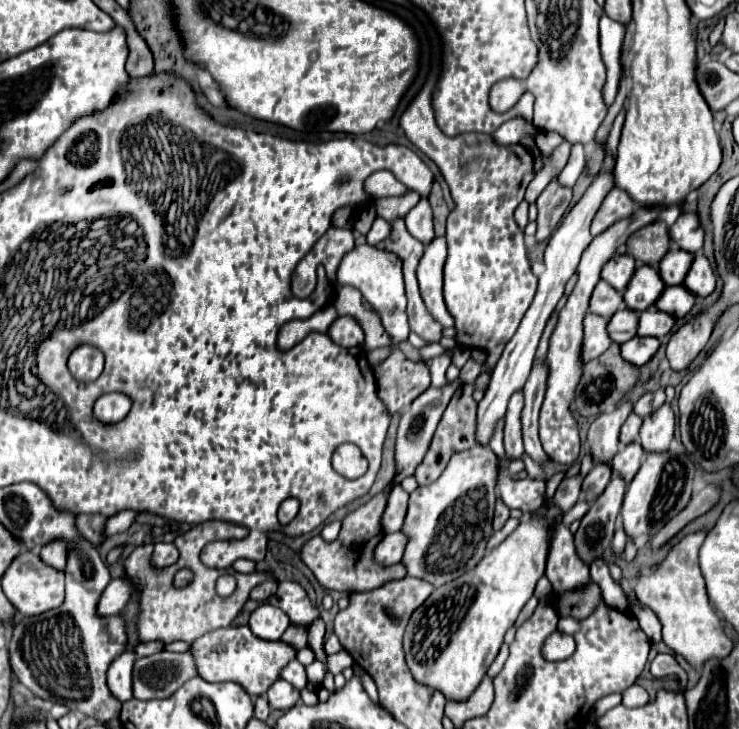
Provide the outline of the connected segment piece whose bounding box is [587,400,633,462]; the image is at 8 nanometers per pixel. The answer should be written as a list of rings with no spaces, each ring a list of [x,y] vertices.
[[[623,400],[615,410],[601,414],[589,426],[587,440],[591,446],[591,454],[597,462],[611,460],[617,454],[617,450],[619,450],[619,428],[627,420],[631,410],[633,410],[633,402]]]

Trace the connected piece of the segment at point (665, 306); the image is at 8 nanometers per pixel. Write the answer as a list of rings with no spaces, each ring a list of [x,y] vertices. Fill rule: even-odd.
[[[667,286],[667,288],[661,292],[659,300],[655,302],[655,308],[661,310],[661,312],[671,314],[671,316],[675,316],[675,318],[681,318],[681,316],[685,316],[685,314],[691,310],[693,304],[695,304],[695,296],[693,296],[687,288],[683,288],[683,286],[669,288],[669,286]]]

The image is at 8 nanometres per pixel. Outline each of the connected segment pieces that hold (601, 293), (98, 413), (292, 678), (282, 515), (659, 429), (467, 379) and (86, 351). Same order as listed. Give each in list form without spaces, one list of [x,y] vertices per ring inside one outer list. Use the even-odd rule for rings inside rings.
[[[599,282],[591,294],[591,302],[589,302],[589,310],[593,314],[599,314],[603,318],[611,318],[619,308],[623,306],[623,296],[613,290],[607,282]]]
[[[113,392],[113,394],[103,394],[97,398],[93,406],[93,416],[101,422],[119,422],[129,414],[131,400],[125,394]]]
[[[291,660],[283,670],[281,670],[281,678],[287,680],[289,684],[293,684],[297,690],[301,690],[307,684],[307,674],[305,674],[305,666],[297,660]]]
[[[291,498],[291,500],[283,502],[281,508],[279,508],[279,524],[281,524],[281,526],[287,526],[287,524],[297,516],[299,507],[299,501],[296,498]]]
[[[665,402],[651,416],[643,418],[643,424],[639,430],[641,446],[645,448],[645,452],[665,452],[669,450],[673,430],[675,430],[675,416],[673,416],[671,404]]]
[[[469,360],[469,362],[461,368],[461,380],[463,380],[465,384],[473,384],[479,374],[481,374],[481,364],[477,364],[475,360]]]
[[[81,344],[69,356],[69,372],[81,382],[93,382],[103,372],[103,352],[91,344]]]

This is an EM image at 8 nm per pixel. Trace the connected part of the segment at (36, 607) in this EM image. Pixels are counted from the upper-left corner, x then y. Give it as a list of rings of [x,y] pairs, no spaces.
[[[25,552],[17,556],[17,560],[13,560],[13,564],[9,566],[9,572],[5,572],[1,580],[1,586],[9,602],[25,616],[33,616],[33,614],[59,608],[61,602],[65,600],[65,574],[55,568],[49,568],[47,564],[41,562],[39,556],[31,552]]]

